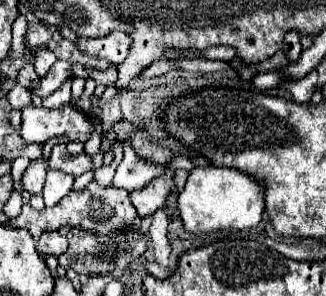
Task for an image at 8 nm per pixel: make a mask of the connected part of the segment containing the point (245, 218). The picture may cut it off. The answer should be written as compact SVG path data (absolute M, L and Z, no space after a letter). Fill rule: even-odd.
M198 166L190 172L184 190L178 196L180 216L188 232L244 230L254 228L264 214L264 182L226 166Z

